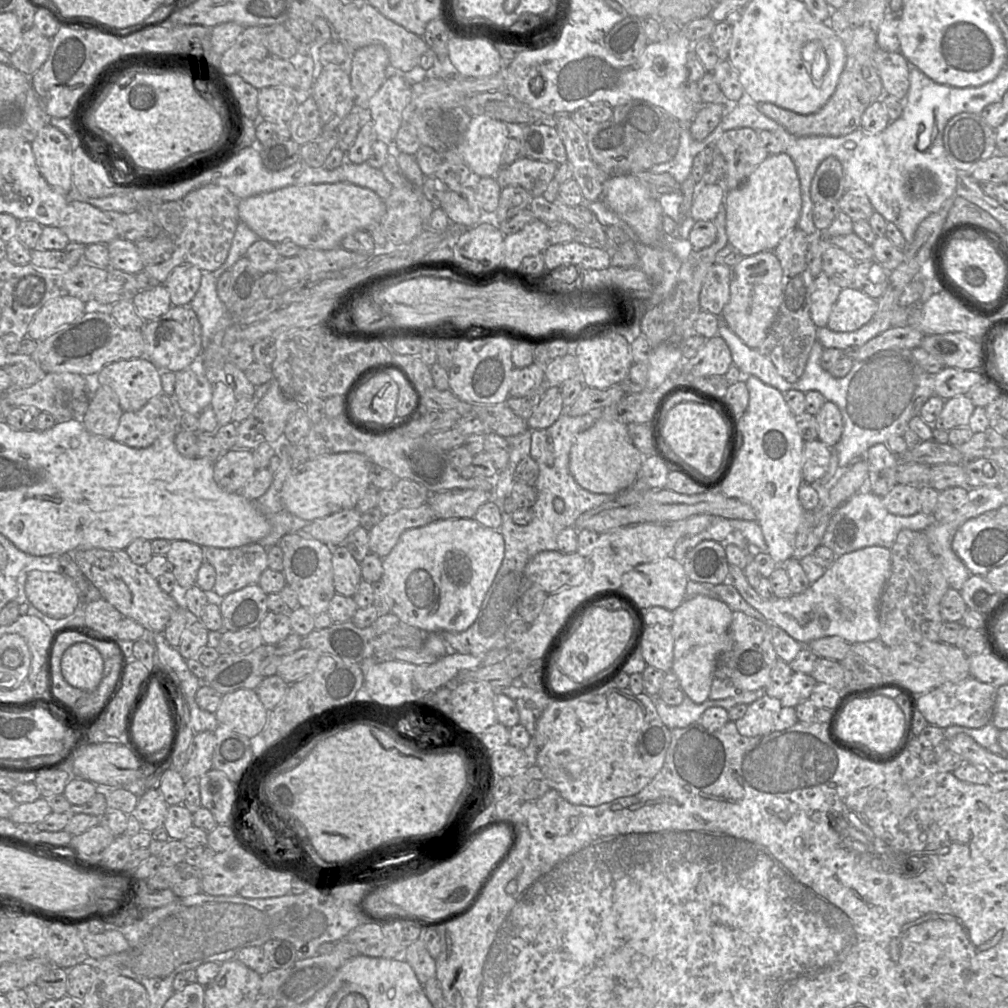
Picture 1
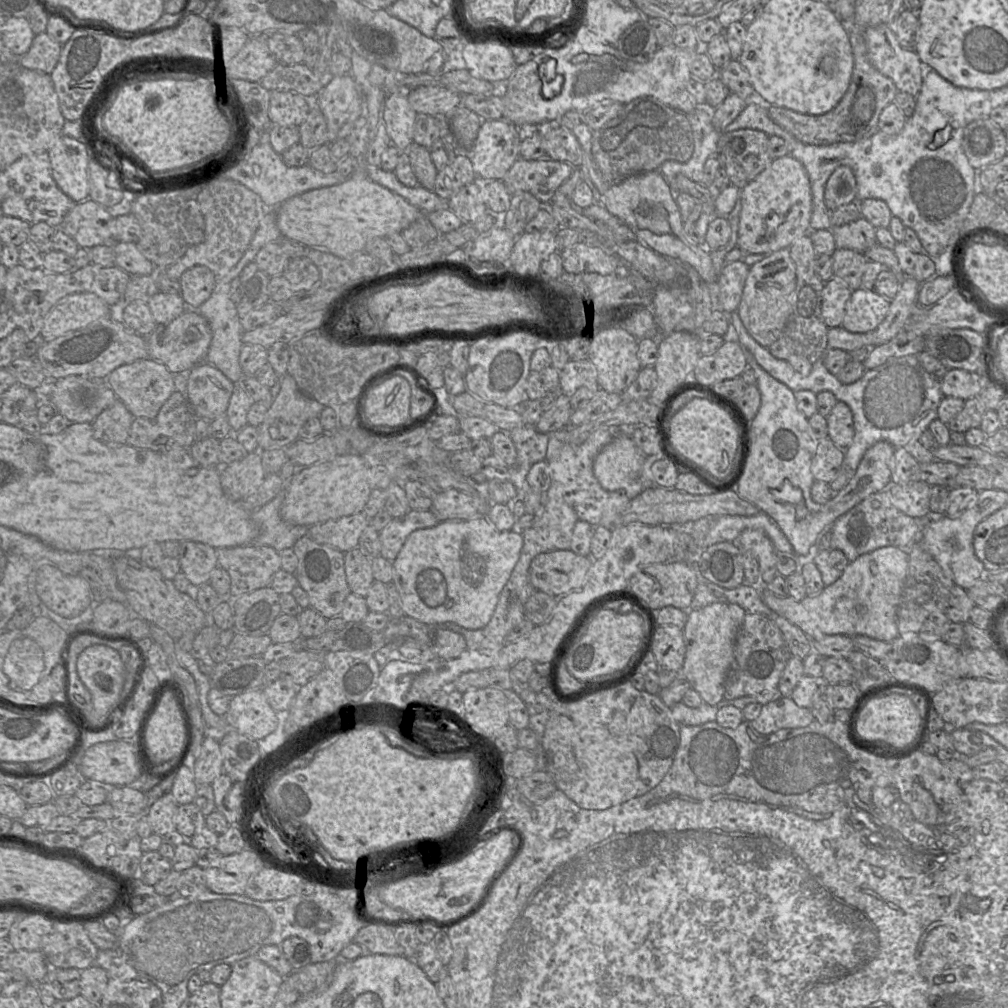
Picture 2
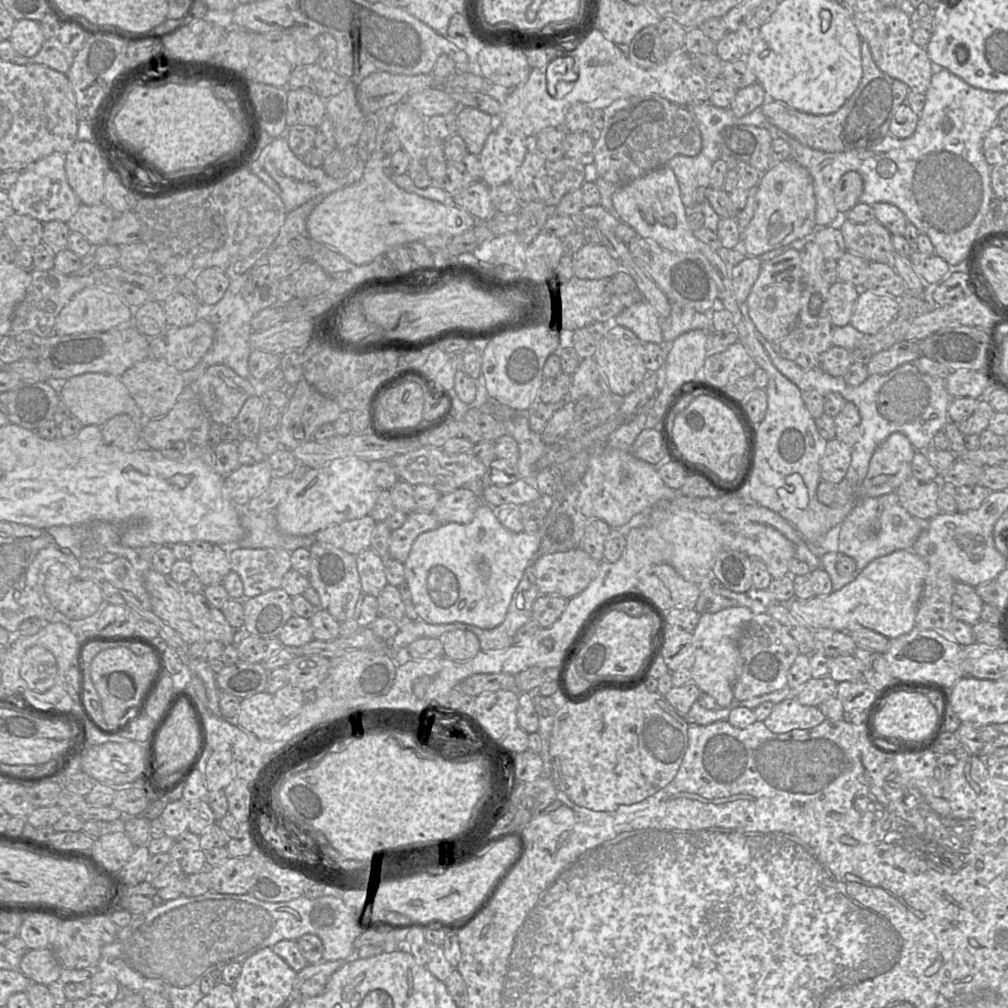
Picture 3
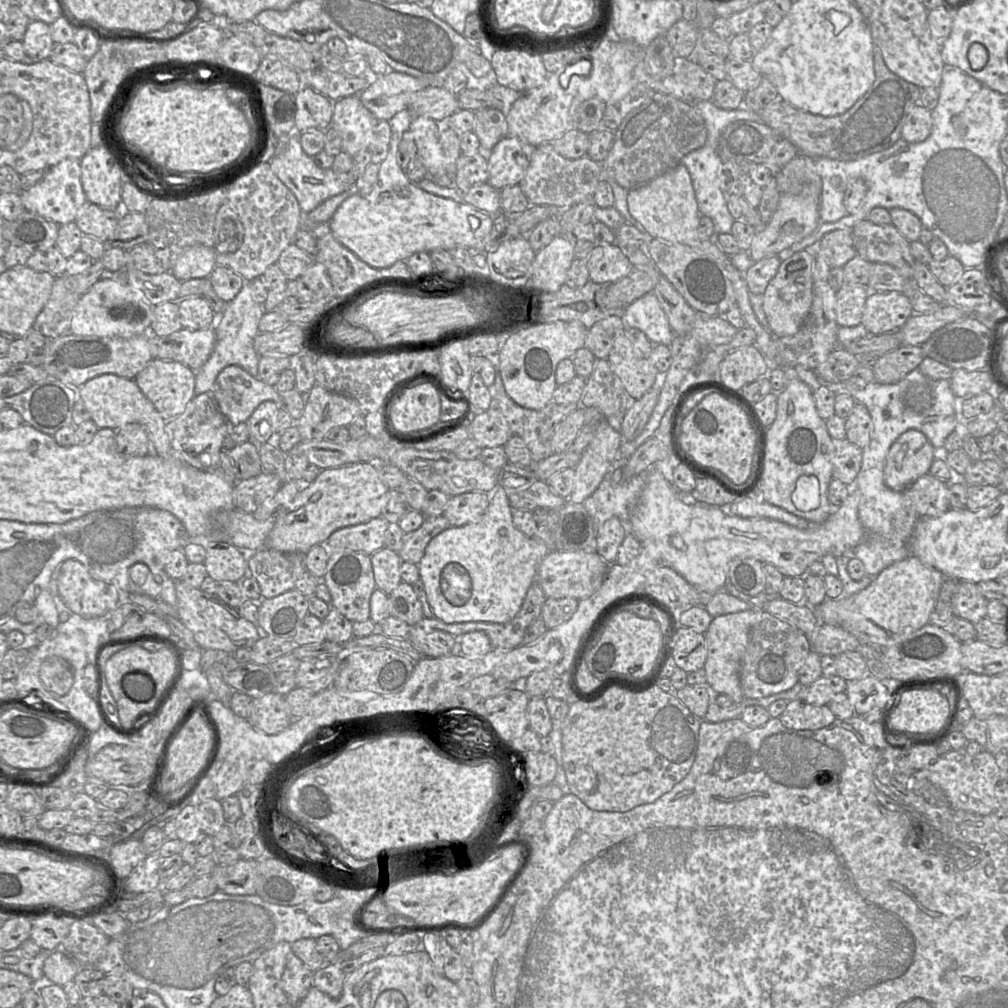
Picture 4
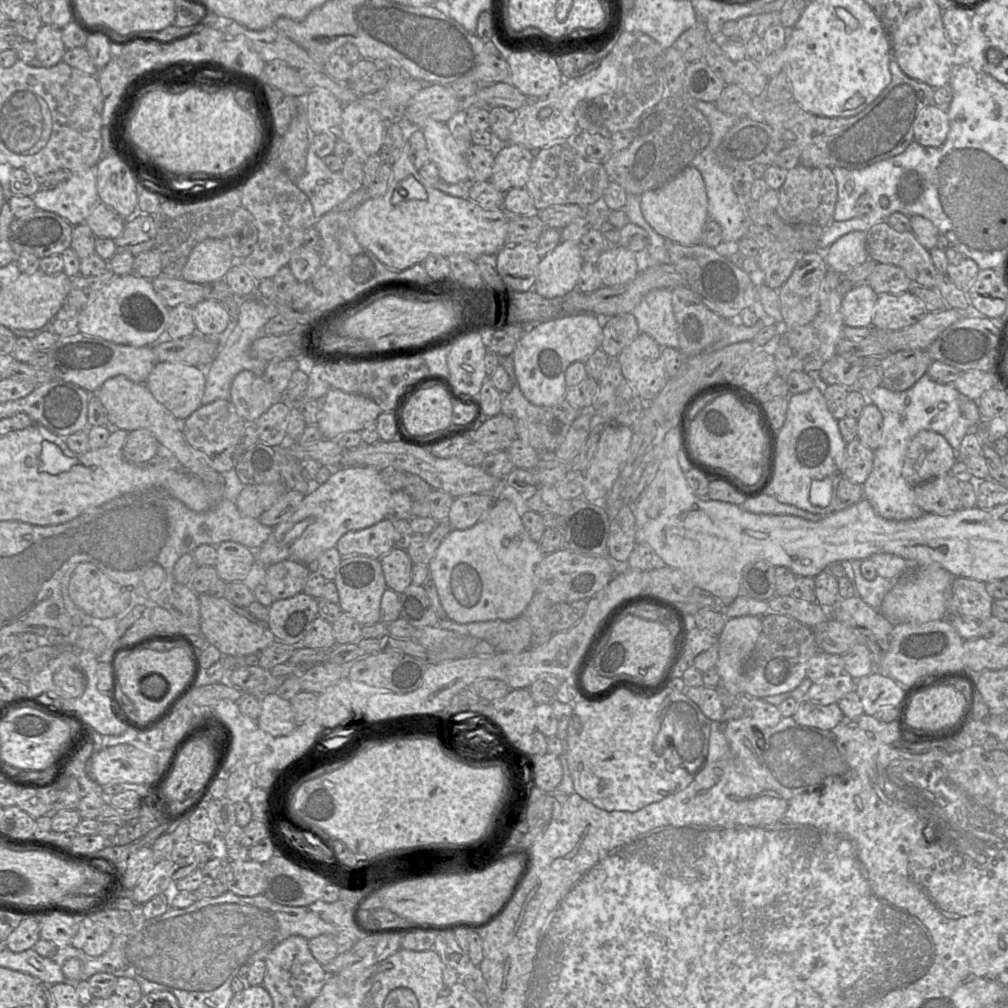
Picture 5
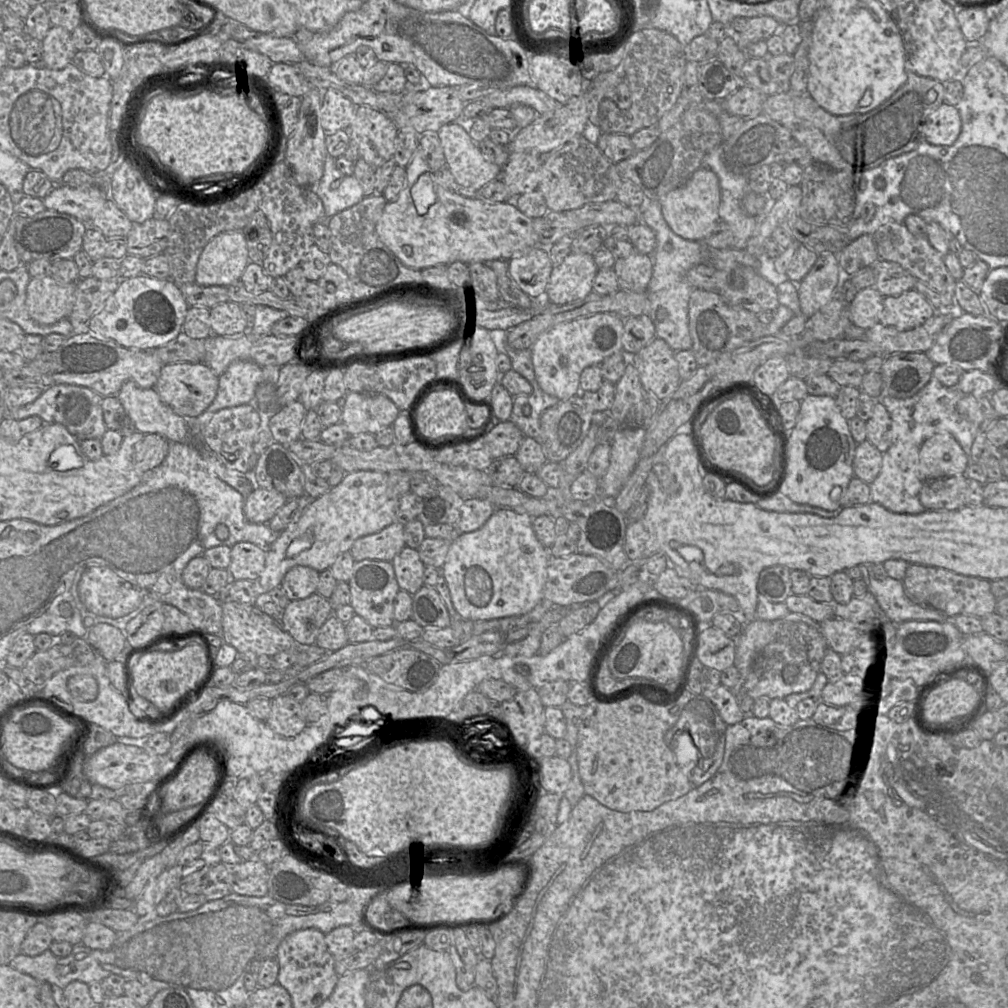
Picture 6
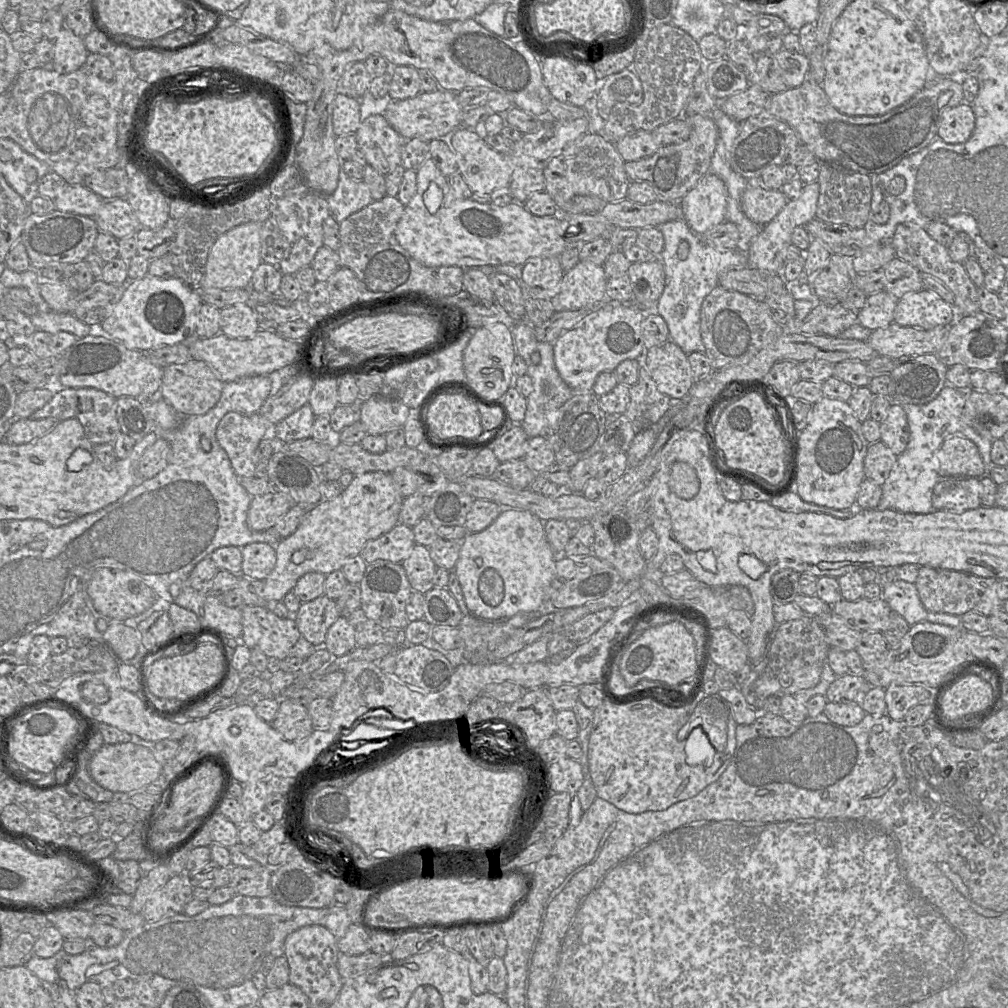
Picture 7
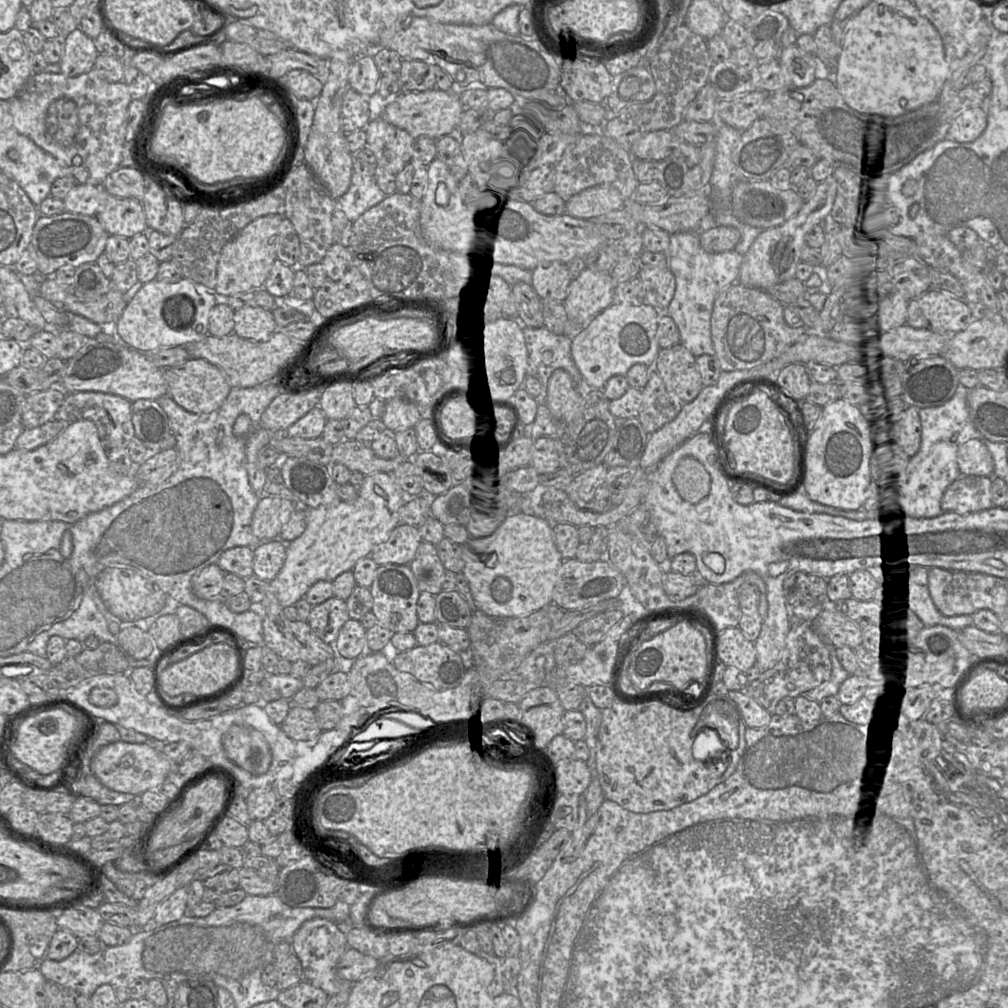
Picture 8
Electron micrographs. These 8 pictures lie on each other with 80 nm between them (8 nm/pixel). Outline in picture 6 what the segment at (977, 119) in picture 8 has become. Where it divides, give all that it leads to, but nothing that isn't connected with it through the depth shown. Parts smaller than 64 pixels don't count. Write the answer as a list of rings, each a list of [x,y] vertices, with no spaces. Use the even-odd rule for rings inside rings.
[[[944,103],[923,124],[922,135],[929,144],[950,146],[959,137],[961,128],[961,116],[957,107]]]

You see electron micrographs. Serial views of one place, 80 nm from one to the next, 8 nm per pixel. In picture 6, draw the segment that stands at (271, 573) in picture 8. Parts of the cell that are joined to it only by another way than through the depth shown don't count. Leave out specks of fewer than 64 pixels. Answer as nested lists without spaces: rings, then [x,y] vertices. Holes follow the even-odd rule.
[[[240,542],[231,547],[231,562],[228,572],[232,581],[257,581],[264,570],[266,549],[249,542]]]

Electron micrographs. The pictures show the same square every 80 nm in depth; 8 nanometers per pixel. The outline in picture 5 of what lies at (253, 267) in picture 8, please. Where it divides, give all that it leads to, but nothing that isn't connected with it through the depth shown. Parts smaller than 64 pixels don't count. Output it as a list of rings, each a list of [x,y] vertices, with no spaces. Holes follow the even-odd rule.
[[[207,238],[192,249],[181,278],[199,284],[212,283],[223,280],[233,265],[234,256],[229,243]]]

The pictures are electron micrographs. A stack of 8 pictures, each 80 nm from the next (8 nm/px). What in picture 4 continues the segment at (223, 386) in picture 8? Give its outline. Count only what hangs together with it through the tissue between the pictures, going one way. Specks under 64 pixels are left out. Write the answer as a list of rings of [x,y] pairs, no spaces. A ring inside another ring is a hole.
[[[153,358],[134,378],[143,394],[165,420],[184,412],[196,395],[196,372],[172,360]]]

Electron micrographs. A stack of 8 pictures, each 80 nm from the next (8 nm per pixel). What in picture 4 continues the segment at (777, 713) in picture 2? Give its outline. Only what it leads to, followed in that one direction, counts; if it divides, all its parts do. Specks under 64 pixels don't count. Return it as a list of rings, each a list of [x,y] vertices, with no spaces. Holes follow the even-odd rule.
[[[793,699],[779,716],[781,723],[796,730],[816,730],[832,724],[836,716],[828,705],[816,706],[803,699]]]

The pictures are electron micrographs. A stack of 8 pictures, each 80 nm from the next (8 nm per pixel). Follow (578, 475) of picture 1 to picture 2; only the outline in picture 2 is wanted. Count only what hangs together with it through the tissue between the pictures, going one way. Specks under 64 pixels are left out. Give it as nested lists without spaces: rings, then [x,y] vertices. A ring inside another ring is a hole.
[[[618,434],[605,446],[593,461],[593,472],[600,485],[607,491],[616,491],[634,482],[643,469],[646,456],[637,448],[630,435]]]

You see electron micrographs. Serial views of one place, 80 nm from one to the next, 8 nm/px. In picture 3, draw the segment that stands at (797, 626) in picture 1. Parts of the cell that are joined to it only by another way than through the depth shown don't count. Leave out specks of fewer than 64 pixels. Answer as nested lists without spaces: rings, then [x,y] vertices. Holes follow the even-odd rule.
[[[898,550],[871,561],[854,580],[828,595],[808,600],[779,602],[787,605],[807,626],[847,631],[854,626],[874,630],[895,639],[915,628],[915,617],[928,572],[927,562],[913,550]]]

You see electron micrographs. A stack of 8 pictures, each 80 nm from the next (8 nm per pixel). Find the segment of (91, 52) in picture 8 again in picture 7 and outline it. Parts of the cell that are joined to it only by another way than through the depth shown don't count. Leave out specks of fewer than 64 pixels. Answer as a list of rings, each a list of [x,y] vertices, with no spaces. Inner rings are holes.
[[[62,28],[54,43],[54,70],[61,74],[68,74],[83,67],[89,54],[83,38],[75,35],[71,30]]]

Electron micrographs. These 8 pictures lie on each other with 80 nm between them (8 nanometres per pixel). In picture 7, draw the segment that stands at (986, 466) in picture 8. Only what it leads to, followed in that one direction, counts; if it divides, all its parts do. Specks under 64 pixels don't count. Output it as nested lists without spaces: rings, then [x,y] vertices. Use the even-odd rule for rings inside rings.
[[[966,438],[946,439],[937,451],[941,478],[977,477],[986,474],[978,447]]]

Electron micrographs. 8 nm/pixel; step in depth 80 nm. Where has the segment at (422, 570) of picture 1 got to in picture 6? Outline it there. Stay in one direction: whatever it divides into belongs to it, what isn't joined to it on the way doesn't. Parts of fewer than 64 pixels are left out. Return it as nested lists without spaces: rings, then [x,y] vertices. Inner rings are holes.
[[[496,507],[479,529],[460,533],[451,543],[441,574],[456,612],[467,620],[490,620],[523,615],[542,599],[549,551],[537,539],[532,518]]]

